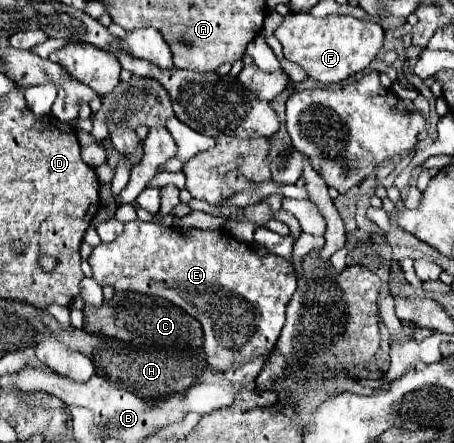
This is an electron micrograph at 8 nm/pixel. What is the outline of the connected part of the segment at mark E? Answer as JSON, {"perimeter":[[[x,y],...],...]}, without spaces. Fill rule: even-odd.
{"perimeter":[[[132,221],[124,225],[124,233],[112,243],[100,243],[94,247],[88,263],[94,271],[94,279],[104,285],[112,283],[116,291],[136,291],[154,297],[164,297],[186,313],[196,317],[204,329],[204,351],[208,365],[218,371],[226,371],[232,365],[246,363],[258,355],[266,355],[278,341],[278,335],[286,323],[286,307],[296,291],[294,267],[278,255],[258,255],[252,245],[234,239],[222,229],[180,229],[162,227],[156,223]]]}

